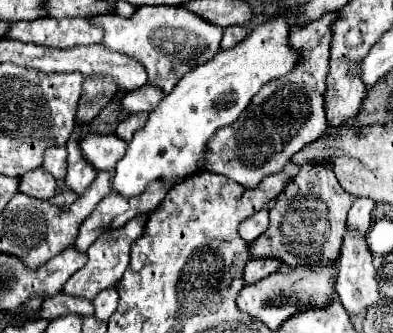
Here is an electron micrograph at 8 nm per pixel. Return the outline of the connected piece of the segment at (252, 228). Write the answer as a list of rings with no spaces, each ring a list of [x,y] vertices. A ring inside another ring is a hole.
[[[260,209],[258,213],[250,215],[248,219],[244,219],[238,227],[238,235],[250,243],[254,241],[260,233],[264,233],[264,229],[268,229],[268,209]]]

